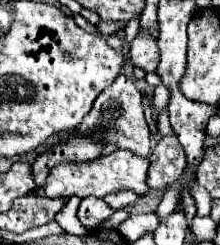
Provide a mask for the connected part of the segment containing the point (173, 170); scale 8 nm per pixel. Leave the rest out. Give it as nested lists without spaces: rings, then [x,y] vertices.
[[[176,135],[162,137],[150,155],[148,187],[164,189],[184,173],[184,167],[186,167],[186,155]]]

